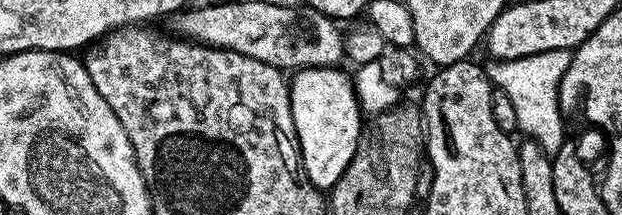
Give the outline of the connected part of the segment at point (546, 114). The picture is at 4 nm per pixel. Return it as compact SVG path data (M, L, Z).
M548 51L535 53L522 59L499 59L490 62L487 74L494 86L507 93L515 105L515 117L520 130L530 139L534 139L550 157L567 142L567 124L561 115L560 85L561 78L567 73L571 58L567 51Z

